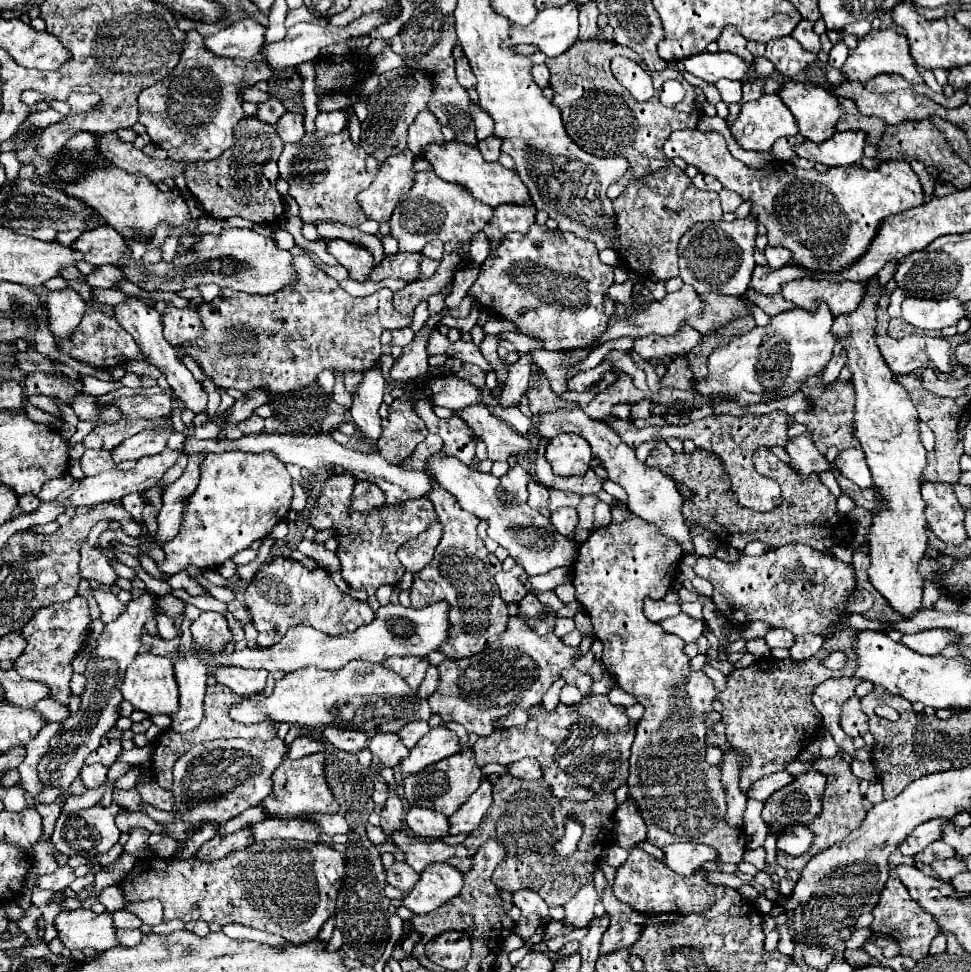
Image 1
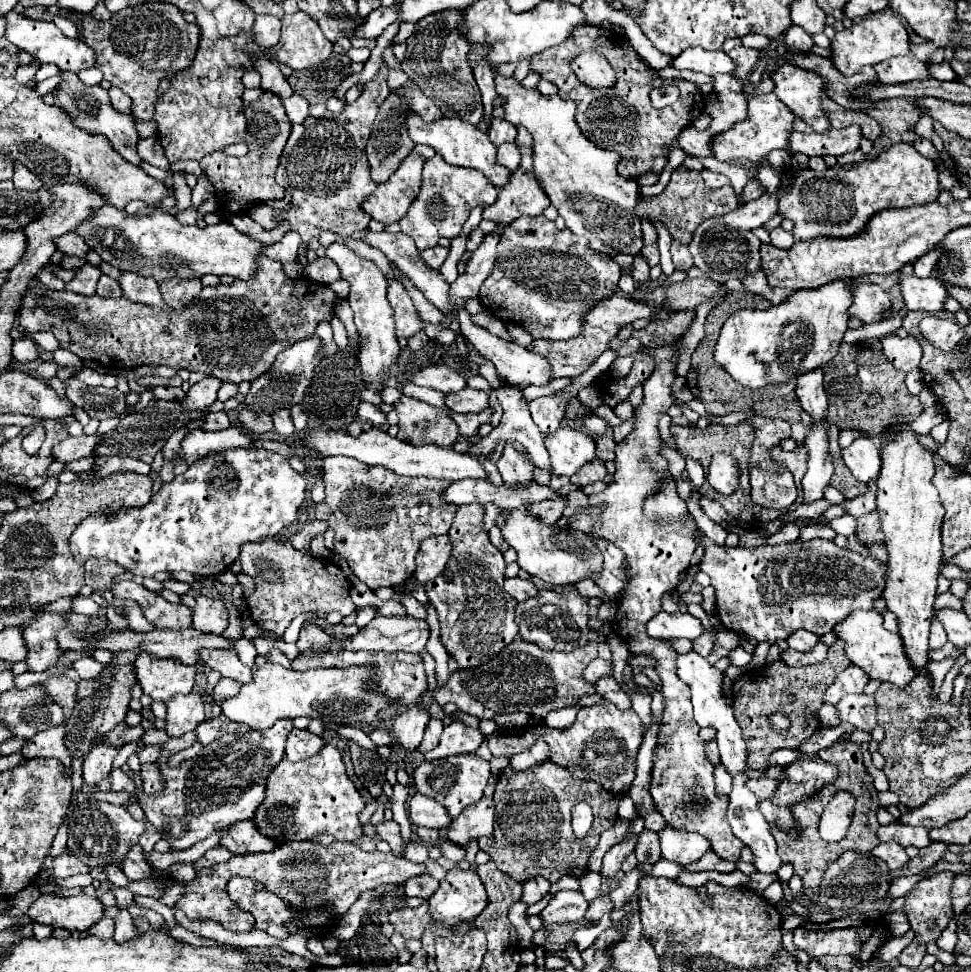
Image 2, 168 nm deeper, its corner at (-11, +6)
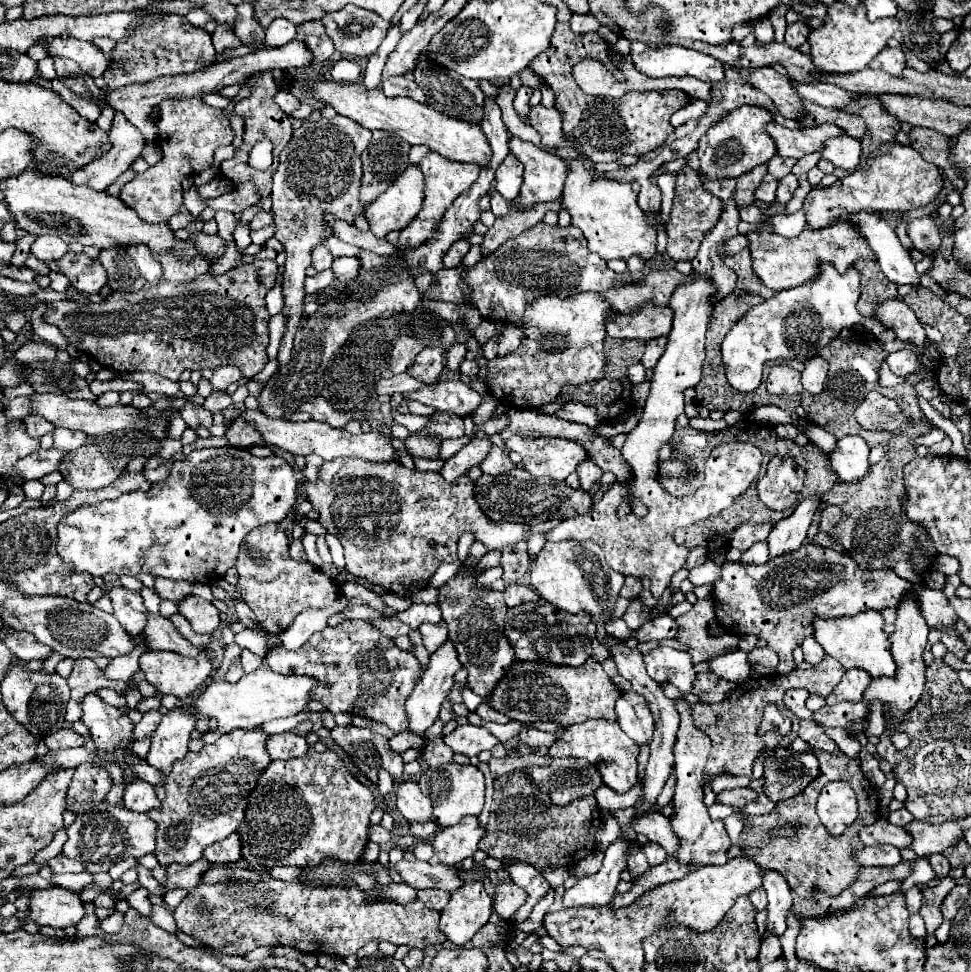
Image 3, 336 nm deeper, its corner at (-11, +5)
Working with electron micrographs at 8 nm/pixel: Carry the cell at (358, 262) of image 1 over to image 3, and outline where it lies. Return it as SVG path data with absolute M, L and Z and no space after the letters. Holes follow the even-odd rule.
M334 258L332 262L334 276L344 284L352 282L358 276L358 268L360 268L358 258Z

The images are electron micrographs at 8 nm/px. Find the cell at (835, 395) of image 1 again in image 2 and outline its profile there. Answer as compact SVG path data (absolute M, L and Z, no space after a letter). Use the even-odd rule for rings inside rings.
M842 343L832 363L824 367L824 387L828 387L830 393L828 421L838 429L858 429L868 437L878 437L892 423L894 413L920 415L920 401L908 391L904 379L906 373L894 369L884 355L874 353L868 345ZM872 395L880 395L878 405L868 405Z

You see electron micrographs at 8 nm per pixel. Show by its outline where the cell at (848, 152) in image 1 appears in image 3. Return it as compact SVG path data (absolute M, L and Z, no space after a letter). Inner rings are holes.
M768 124L766 132L776 144L776 152L782 158L802 158L804 154L820 152L822 142L832 136L844 134L838 126L834 124L818 124L810 128L800 128L800 130L788 130L778 124Z

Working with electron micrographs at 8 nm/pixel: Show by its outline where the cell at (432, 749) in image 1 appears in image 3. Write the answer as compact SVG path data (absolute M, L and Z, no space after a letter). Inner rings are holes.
M464 724L458 726L454 732L444 736L444 742L458 754L466 754L468 758L478 756L482 750L492 750L500 744L496 736L492 736L484 726Z

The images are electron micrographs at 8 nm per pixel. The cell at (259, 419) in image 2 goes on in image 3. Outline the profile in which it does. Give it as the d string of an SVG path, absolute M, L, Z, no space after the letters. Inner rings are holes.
M236 420L232 426L228 426L226 438L228 438L230 446L242 448L242 450L250 448L250 446L256 446L256 444L262 442L262 436L256 432L256 428L250 426L244 420Z

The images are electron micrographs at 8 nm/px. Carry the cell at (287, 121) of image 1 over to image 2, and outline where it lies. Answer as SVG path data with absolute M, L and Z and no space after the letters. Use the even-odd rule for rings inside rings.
M300 95L286 97L286 99L282 99L282 103L286 107L286 115L288 115L292 125L304 123L304 119L310 115L310 103L304 97L300 97Z

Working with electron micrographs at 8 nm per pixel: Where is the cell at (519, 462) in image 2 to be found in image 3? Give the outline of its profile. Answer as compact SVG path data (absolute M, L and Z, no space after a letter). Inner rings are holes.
M492 446L486 460L482 460L482 464L478 464L482 468L484 474L492 474L492 476L498 476L498 474L506 474L510 470L514 470L516 466L512 464L512 460L508 458L508 454L502 452L502 448L498 446Z

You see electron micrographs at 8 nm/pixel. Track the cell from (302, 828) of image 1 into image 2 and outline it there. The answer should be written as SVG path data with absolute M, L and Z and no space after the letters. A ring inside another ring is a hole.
M248 819L236 823L228 833L224 833L220 845L224 845L236 855L244 855L256 851L272 851L276 847L276 841L266 839L266 835L262 835L258 827L254 827L254 819Z

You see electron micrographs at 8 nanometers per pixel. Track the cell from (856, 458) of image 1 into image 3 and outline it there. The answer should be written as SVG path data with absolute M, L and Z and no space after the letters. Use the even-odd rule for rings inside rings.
M844 436L836 442L836 448L830 452L830 464L840 476L840 480L854 482L868 472L868 454L870 448L860 436Z

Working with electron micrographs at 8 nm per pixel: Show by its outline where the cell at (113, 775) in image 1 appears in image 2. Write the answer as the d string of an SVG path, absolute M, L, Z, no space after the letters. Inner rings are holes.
M144 745L144 747L138 751L140 763L154 763L154 761L158 759L158 753L160 753L160 747L156 747L156 745Z

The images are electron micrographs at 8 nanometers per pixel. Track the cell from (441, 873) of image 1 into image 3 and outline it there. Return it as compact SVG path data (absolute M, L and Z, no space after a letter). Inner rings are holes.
M464 882L462 888L452 892L450 904L442 910L440 930L448 936L448 940L452 944L462 946L468 940L472 940L472 936L488 922L490 914L492 914L492 904L490 904L490 898L488 898L488 894L484 890L484 884L482 882Z

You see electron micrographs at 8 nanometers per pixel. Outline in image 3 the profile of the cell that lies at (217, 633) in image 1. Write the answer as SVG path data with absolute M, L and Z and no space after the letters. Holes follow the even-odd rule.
M186 596L184 600L180 600L178 612L190 620L192 630L198 634L212 634L220 624L216 606L198 596Z

